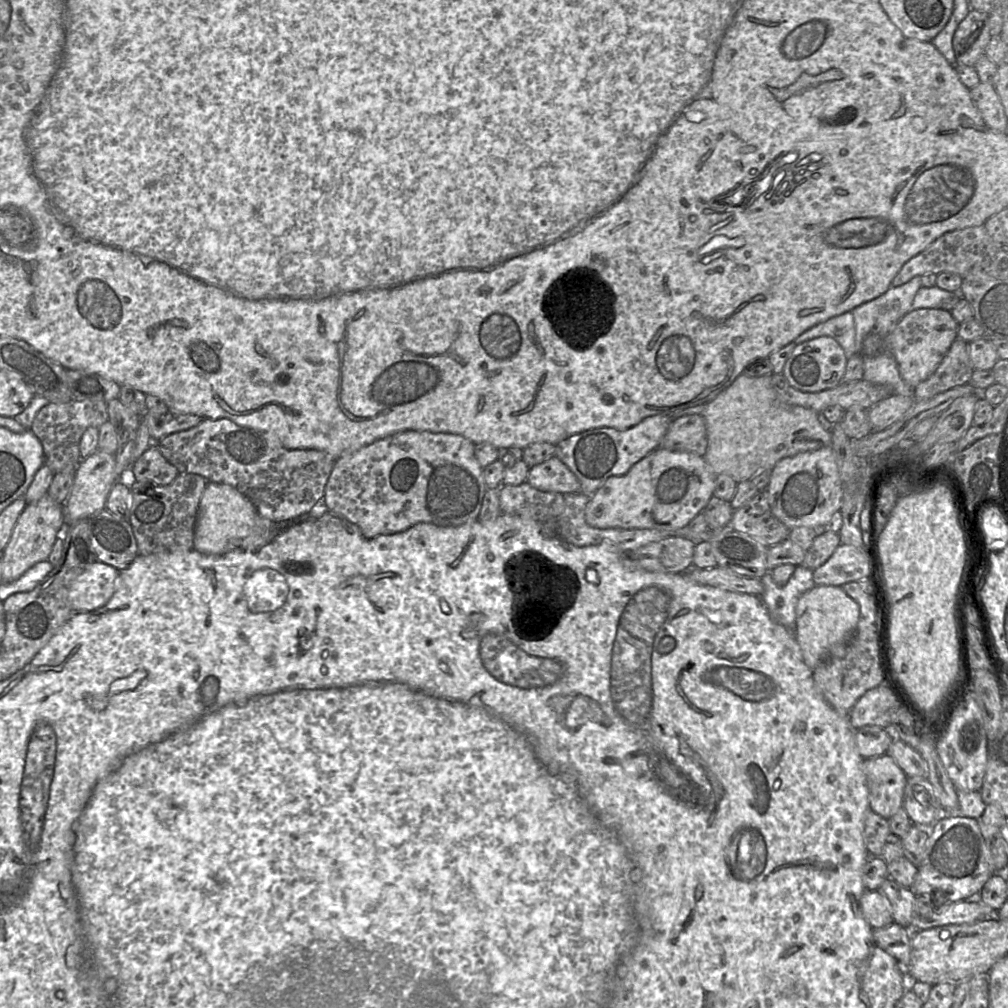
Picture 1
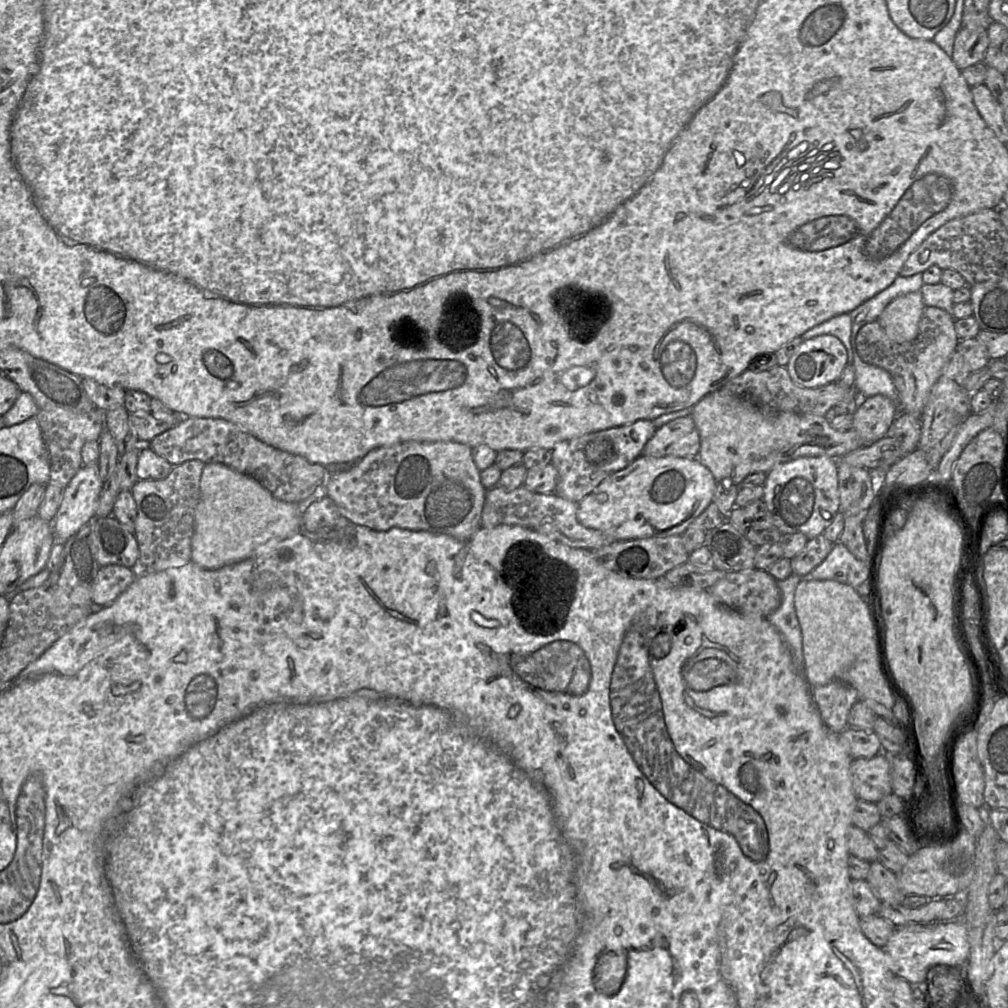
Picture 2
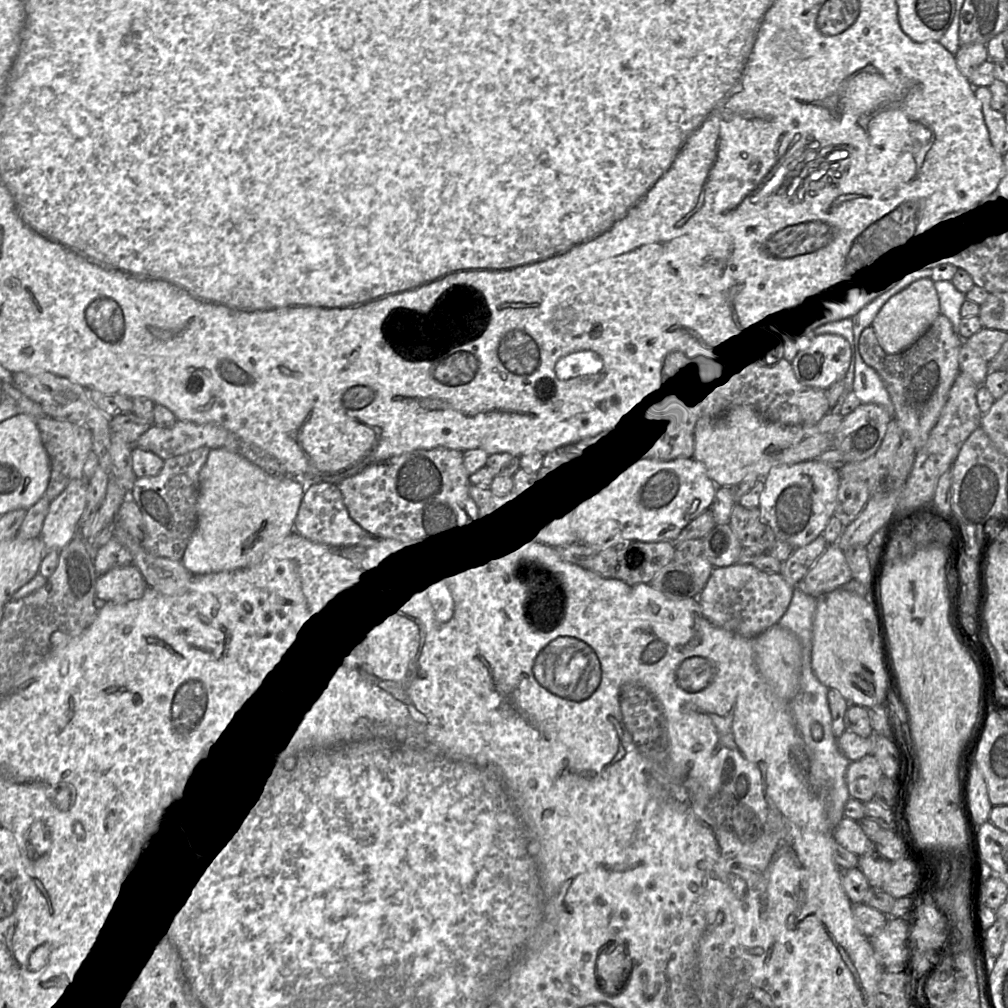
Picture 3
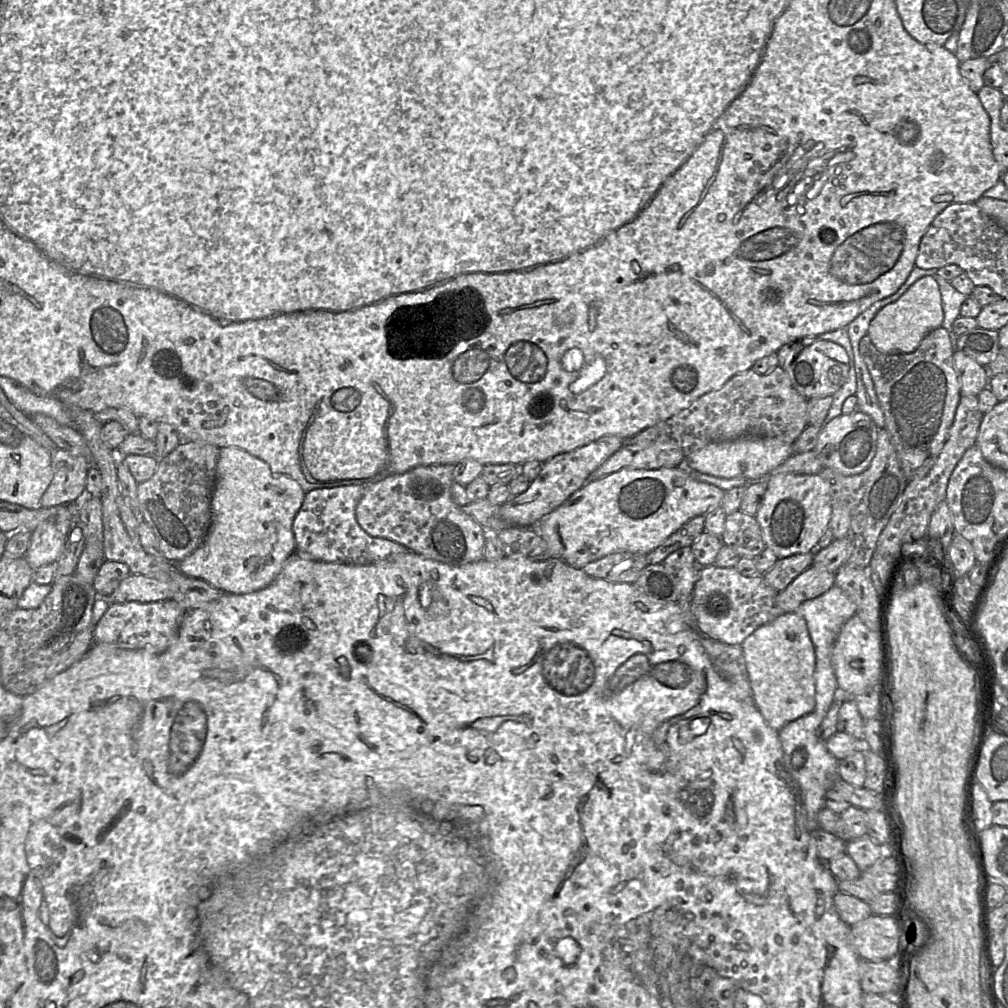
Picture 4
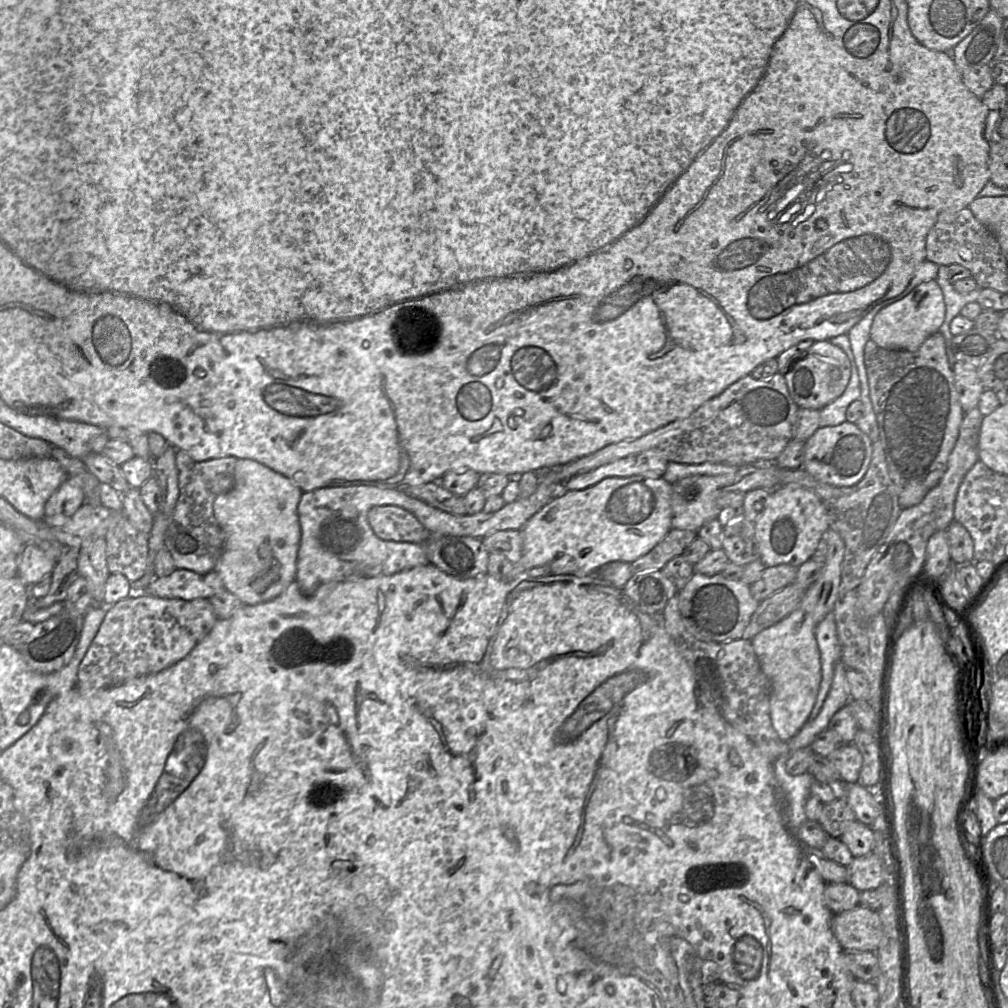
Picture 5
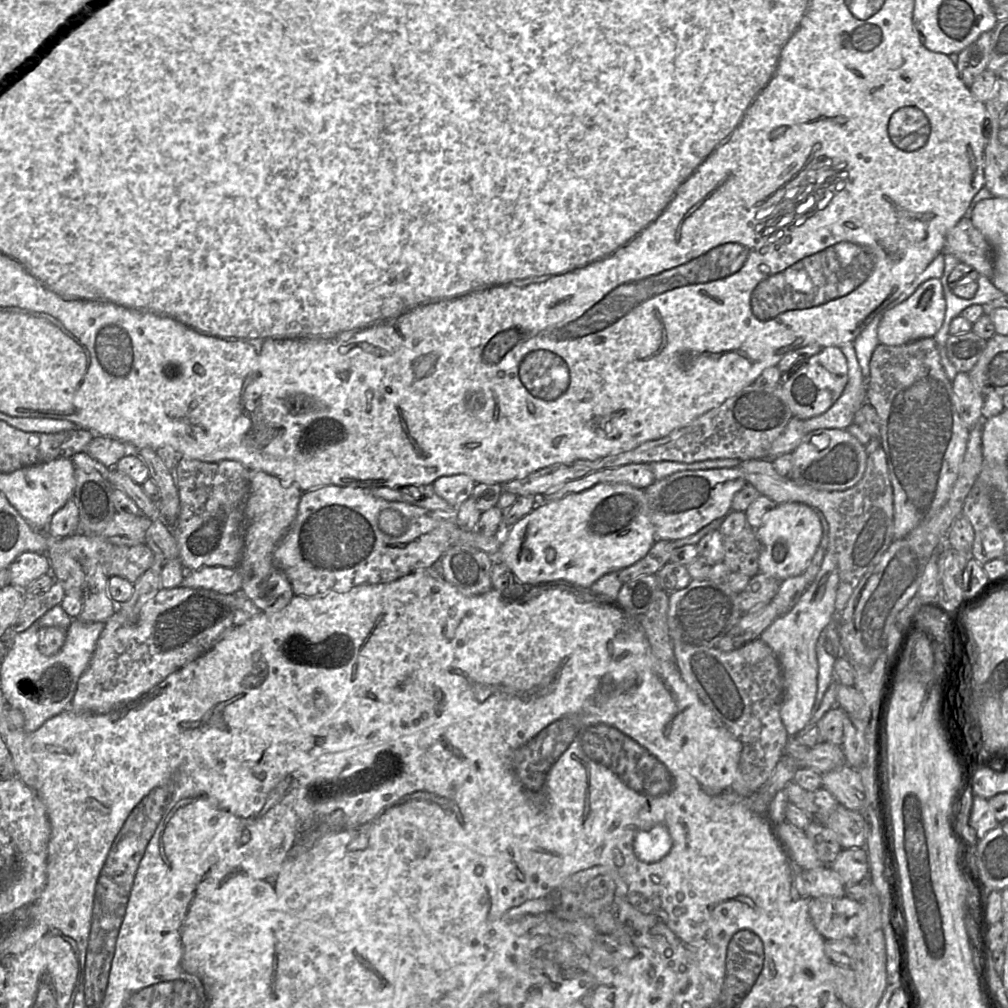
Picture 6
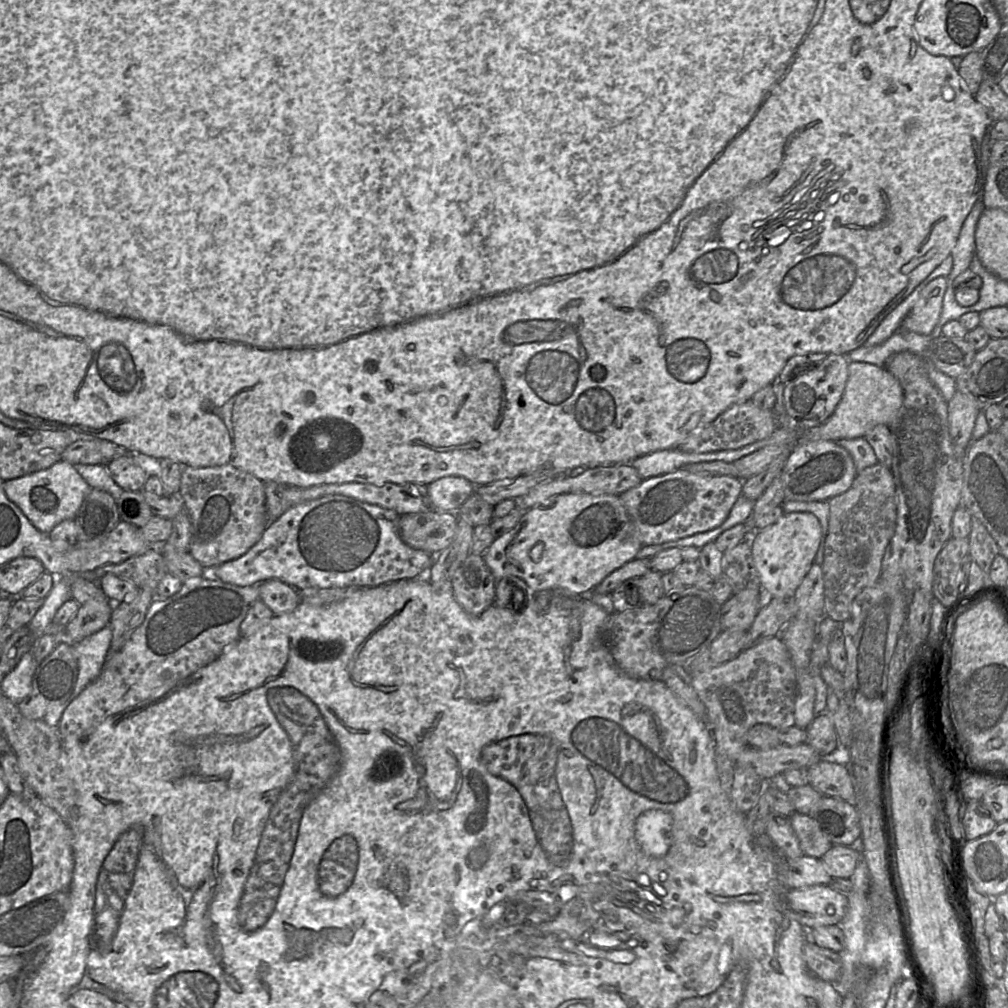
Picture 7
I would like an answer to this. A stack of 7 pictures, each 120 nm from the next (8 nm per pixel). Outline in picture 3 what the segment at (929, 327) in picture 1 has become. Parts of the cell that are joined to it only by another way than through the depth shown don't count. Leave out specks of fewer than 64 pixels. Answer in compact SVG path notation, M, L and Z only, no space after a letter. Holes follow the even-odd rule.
M942 314L910 348L897 354L887 354L882 349L871 326L861 333L860 355L880 375L895 408L894 418L917 451L926 444L961 372L959 352L963 341L954 332L950 320Z

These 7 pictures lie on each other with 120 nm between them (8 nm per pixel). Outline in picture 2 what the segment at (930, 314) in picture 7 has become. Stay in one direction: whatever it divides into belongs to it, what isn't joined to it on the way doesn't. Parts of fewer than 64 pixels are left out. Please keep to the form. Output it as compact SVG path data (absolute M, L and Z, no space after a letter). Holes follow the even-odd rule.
M920 291L908 293L894 299L877 322L893 342L906 343L917 337L925 308Z

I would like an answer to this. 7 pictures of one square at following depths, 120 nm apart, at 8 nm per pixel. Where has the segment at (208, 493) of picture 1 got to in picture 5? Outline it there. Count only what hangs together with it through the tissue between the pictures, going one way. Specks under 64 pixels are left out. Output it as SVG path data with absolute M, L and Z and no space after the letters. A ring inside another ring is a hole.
M238 459L234 485L213 502L215 519L224 533L224 549L214 568L225 589L244 604L277 598L295 581L301 540L298 505L303 491L291 479L252 459Z

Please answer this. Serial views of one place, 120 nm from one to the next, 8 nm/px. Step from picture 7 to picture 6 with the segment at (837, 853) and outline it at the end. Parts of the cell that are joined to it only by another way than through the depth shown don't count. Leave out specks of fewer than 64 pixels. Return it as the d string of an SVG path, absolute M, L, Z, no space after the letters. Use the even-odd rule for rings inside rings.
M865 847L842 849L833 862L825 865L835 871L845 885L862 882L869 872Z

